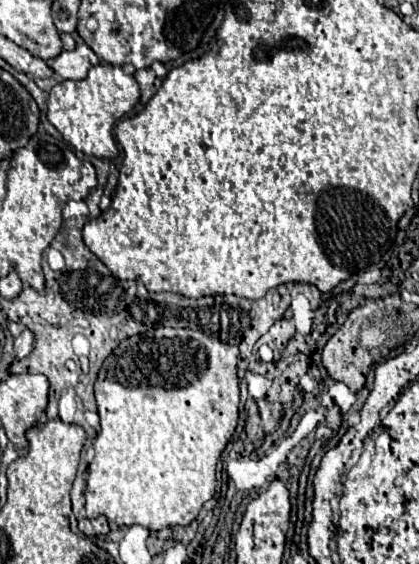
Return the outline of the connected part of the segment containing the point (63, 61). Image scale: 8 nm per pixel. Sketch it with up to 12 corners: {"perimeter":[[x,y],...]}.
{"perimeter":[[85,43],[61,51],[51,69],[61,79],[85,79],[99,63]]}

